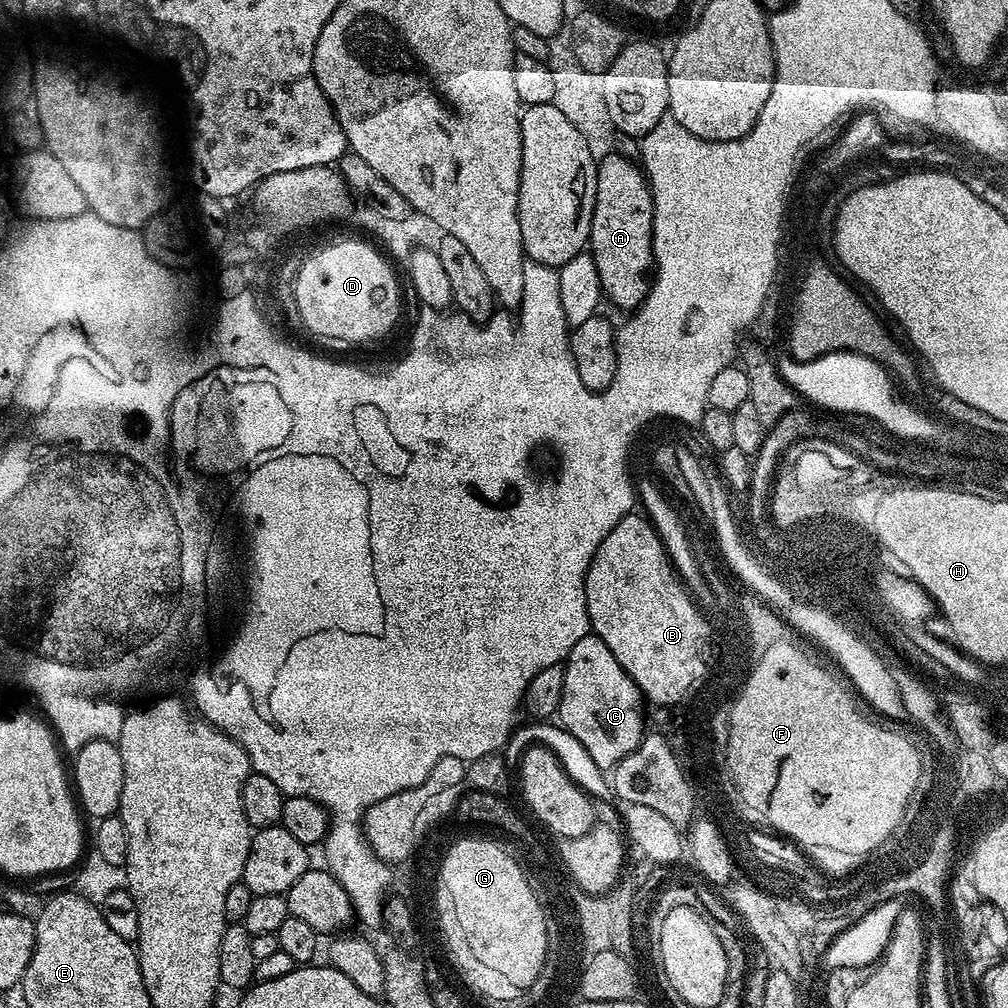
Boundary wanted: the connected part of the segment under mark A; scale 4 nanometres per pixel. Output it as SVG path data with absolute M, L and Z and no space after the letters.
M613 151L603 156L596 166L596 205L592 229L588 235L590 251L594 258L594 266L598 266L600 290L620 308L635 310L643 304L650 287L650 269L654 264L652 254L652 190L648 186L648 177L641 165L628 160Z

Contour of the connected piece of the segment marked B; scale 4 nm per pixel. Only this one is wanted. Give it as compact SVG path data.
M636 515L624 516L622 522L606 534L590 562L586 574L588 623L591 631L610 646L610 654L614 654L614 658L618 658L618 666L630 674L645 701L649 705L671 706L682 689L702 670L700 655L706 651L704 637L708 634L708 620L700 613L701 605L672 567L668 550L651 520L647 515Z

